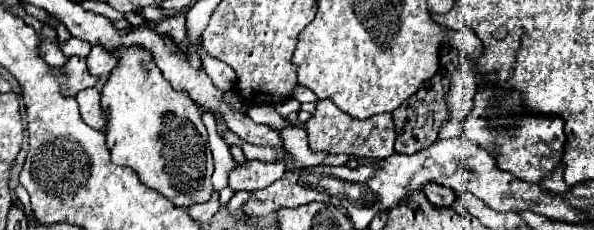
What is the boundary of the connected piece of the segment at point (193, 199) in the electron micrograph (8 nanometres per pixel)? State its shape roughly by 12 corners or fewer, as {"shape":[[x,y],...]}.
{"shape":[[141,47],[101,95],[111,161],[175,207],[207,203],[197,105]]}

